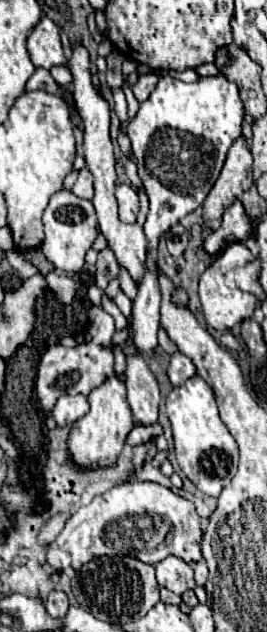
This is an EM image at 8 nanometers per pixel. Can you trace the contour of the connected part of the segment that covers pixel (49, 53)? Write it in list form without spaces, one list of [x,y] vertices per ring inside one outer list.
[[[42,17],[40,23],[30,31],[26,47],[28,47],[30,59],[36,67],[50,69],[54,65],[66,63],[64,51],[62,51],[62,45],[60,45],[58,27],[48,17]]]

